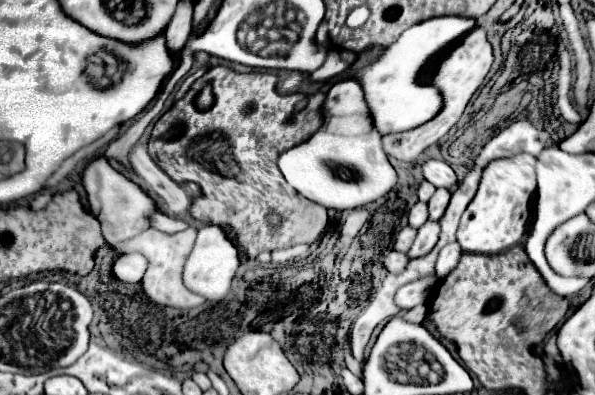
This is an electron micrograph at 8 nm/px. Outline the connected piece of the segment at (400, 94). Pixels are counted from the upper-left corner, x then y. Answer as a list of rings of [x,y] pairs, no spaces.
[[[442,16],[442,18],[430,18],[426,22],[420,22],[410,30],[406,30],[392,46],[388,46],[374,64],[362,68],[354,76],[364,88],[366,102],[374,118],[374,126],[378,128],[380,134],[406,132],[438,116],[438,108],[442,110],[444,106],[442,90],[422,80],[424,70],[442,48],[456,42],[472,28],[474,28],[474,20],[462,16]]]

